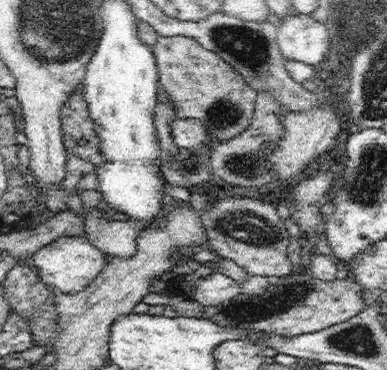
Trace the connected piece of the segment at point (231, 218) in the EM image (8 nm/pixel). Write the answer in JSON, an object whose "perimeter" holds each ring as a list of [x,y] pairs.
{"perimeter":[[[233,196],[208,204],[200,212],[207,243],[218,256],[236,262],[249,275],[282,277],[292,273],[292,262],[286,256],[290,235],[272,203]]]}

